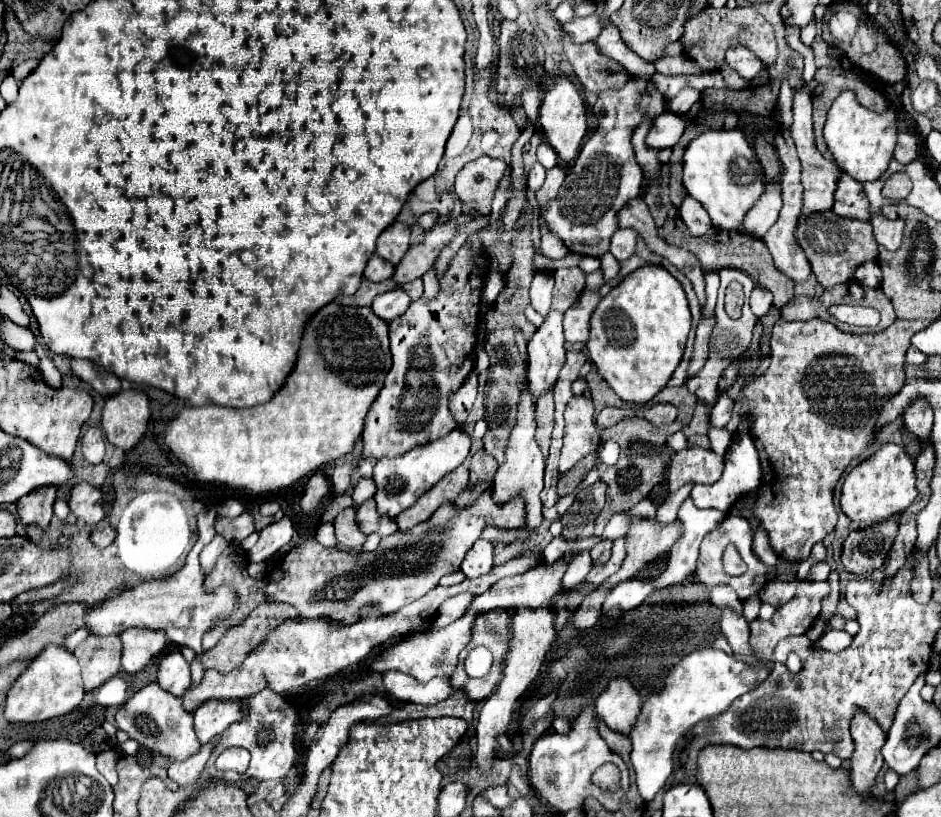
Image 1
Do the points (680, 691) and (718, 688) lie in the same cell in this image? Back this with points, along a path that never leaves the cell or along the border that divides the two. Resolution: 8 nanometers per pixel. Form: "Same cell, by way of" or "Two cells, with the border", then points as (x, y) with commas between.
Same cell, by way of (699, 685)

